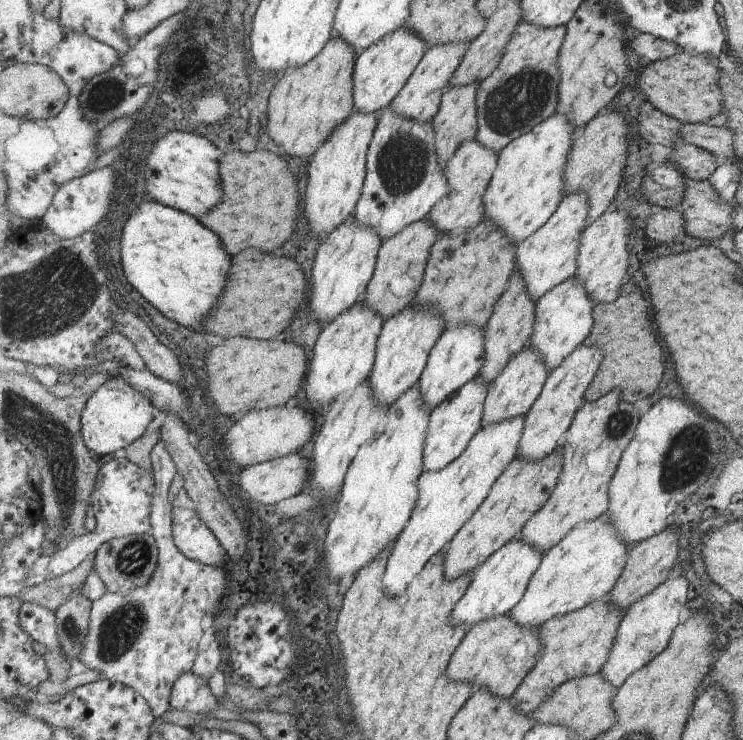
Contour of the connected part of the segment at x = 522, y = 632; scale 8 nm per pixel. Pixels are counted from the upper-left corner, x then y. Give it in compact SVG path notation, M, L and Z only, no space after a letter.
M507 612L489 620L481 620L466 633L466 638L452 656L447 674L451 680L475 682L475 692L487 686L497 696L510 698L539 664L542 656L543 638L540 628L523 626Z

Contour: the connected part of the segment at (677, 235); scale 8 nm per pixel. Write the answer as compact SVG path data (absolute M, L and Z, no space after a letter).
M680 209L658 210L650 215L644 233L657 242L666 242L674 247L676 243L684 242L687 236L685 216Z

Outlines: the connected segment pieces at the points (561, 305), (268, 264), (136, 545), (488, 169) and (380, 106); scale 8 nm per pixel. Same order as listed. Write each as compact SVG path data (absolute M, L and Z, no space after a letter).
M577 276L565 280L558 287L552 288L537 302L537 318L535 330L529 345L537 352L541 352L543 362L547 368L557 370L589 338L594 331L594 301L591 294L583 286L583 280L577 280Z
M247 248L246 251L234 255L234 266L232 267L239 272L239 282L233 280L231 276L231 284L227 286L223 292L222 299L219 300L219 306L215 308L215 312L211 312L209 320L205 322L205 326L211 326L211 332L225 339L229 336L237 337L244 335L249 338L257 338L259 340L267 340L275 338L284 332L293 322L299 321L301 312L306 308L311 293L311 282L305 280L305 275L301 271L299 264L291 258L277 255L271 256L269 252L263 252L261 248Z
M151 534L121 536L107 541L95 552L93 569L106 584L109 592L117 592L117 594L127 596L127 594L131 594L133 588L141 588L141 586L149 584L149 580L153 578L153 574L157 570L158 554L158 544Z
M476 138L465 140L445 169L450 181L450 191L443 200L439 200L427 216L435 228L439 230L439 239L449 232L464 232L466 229L477 227L486 218L486 192L494 179L498 168L500 154L494 149L487 148Z
M407 23L394 33L387 34L377 44L365 49L358 55L358 63L355 64L355 109L380 114L389 107L399 96L399 92L407 86L407 82L429 49L431 46L427 44L427 40L423 40L423 36L413 32Z

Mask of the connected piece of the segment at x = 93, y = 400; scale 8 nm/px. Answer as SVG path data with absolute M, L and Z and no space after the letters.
M112 375L91 396L82 414L82 433L87 446L99 456L126 449L156 423L153 419L154 401L141 394L139 388L123 376Z

